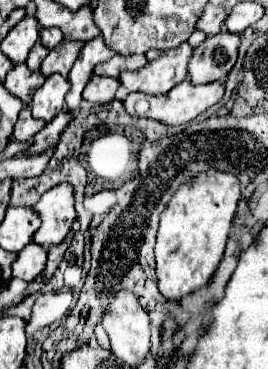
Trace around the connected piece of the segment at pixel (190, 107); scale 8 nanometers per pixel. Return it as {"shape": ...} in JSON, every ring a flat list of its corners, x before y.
{"shape":[[189,80,181,82,179,86,175,86,169,94,163,94,163,96,149,96,149,94,141,94,141,92,135,92,135,94,129,94,123,104,125,104,125,110,131,114,131,116,143,116,143,118,155,118,163,124,169,124,169,126,181,126,181,124,187,124,191,122,195,116,203,114,207,108,215,106,225,94,225,86,223,82,211,82,211,84,203,84,203,86,195,86,191,84]]}

